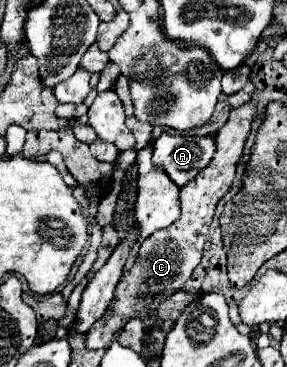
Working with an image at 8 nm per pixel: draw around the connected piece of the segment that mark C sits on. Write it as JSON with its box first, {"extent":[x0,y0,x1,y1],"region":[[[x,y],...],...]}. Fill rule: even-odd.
{"extent":[86,104,256,348],"region":[[[244,104],[230,112],[228,122],[216,134],[218,150],[216,150],[210,166],[206,166],[206,170],[202,170],[202,174],[198,174],[198,178],[194,178],[190,184],[180,188],[180,210],[182,210],[180,218],[174,224],[170,224],[166,230],[156,230],[150,238],[146,238],[142,242],[140,260],[132,266],[132,270],[116,286],[114,312],[96,320],[94,326],[88,330],[88,334],[86,334],[88,348],[108,348],[114,340],[114,332],[120,330],[126,320],[142,318],[148,312],[154,312],[158,302],[168,298],[172,292],[178,292],[182,288],[182,284],[190,278],[192,270],[200,264],[202,246],[206,242],[216,204],[226,194],[226,190],[230,188],[230,184],[234,180],[236,162],[242,156],[242,148],[244,148],[246,136],[250,132],[250,122],[252,122],[254,114],[256,114],[256,106],[252,106],[252,104]]]}

